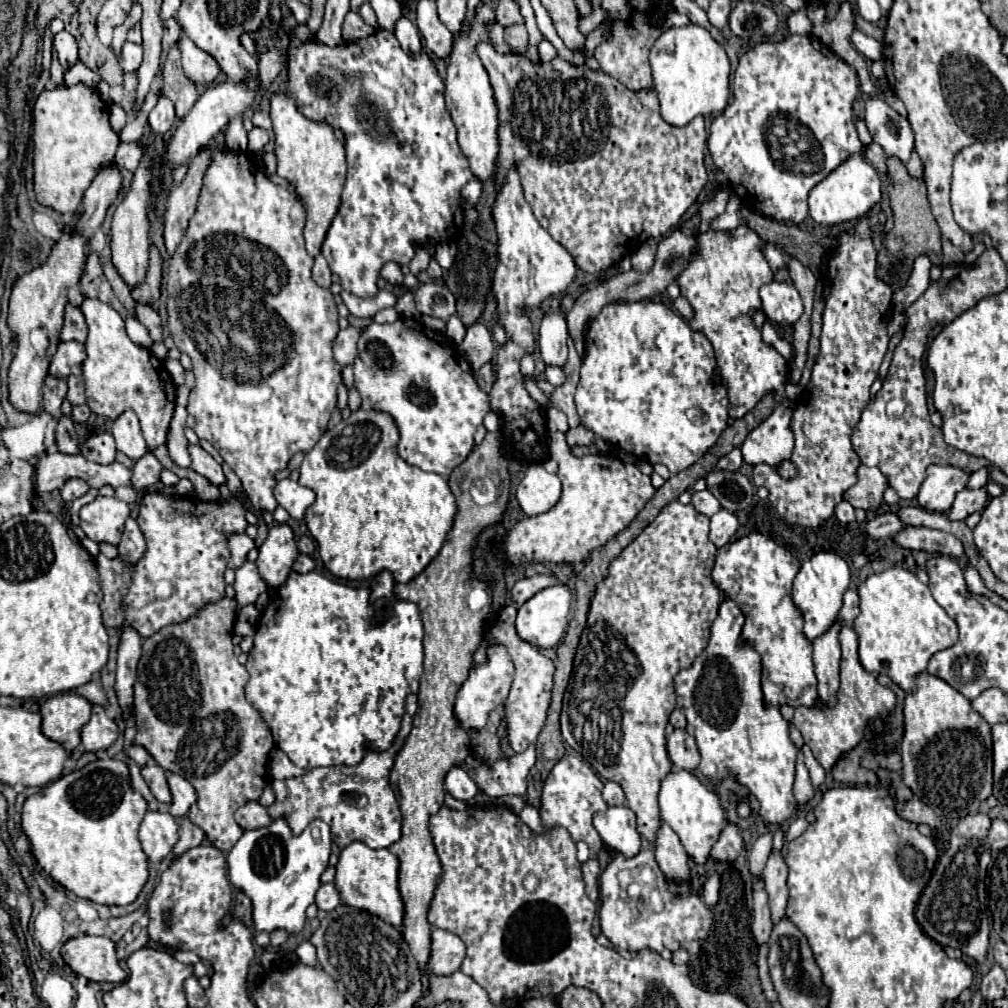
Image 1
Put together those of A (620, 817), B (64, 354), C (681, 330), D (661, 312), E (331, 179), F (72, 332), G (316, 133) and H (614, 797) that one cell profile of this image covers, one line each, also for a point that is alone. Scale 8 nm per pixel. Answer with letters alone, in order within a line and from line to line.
A
B
C D
E G
F
H

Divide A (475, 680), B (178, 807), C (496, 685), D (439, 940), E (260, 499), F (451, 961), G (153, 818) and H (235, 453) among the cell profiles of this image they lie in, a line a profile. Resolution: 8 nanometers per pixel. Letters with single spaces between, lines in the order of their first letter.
A C
B
D F
E H
G

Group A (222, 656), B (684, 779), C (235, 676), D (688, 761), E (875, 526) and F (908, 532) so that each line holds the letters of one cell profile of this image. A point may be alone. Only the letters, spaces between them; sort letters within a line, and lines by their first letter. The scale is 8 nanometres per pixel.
A C
B
D
E
F

